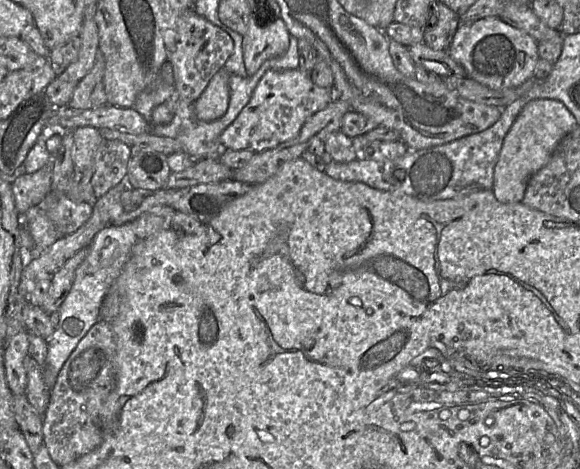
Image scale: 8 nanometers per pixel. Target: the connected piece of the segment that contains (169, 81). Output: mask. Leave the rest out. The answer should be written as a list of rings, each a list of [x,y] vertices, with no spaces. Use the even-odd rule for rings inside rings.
[[[166,60],[161,67],[158,78],[146,89],[141,91],[132,108],[151,122],[153,109],[167,101],[175,91],[171,64]]]

